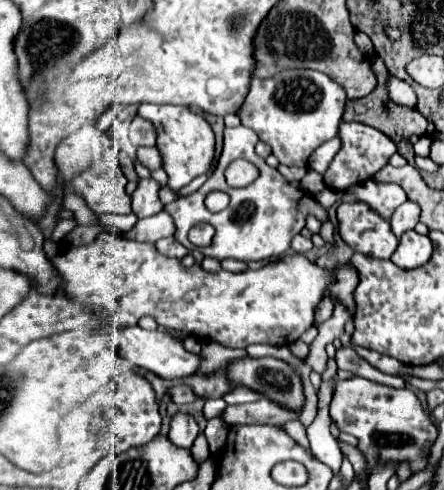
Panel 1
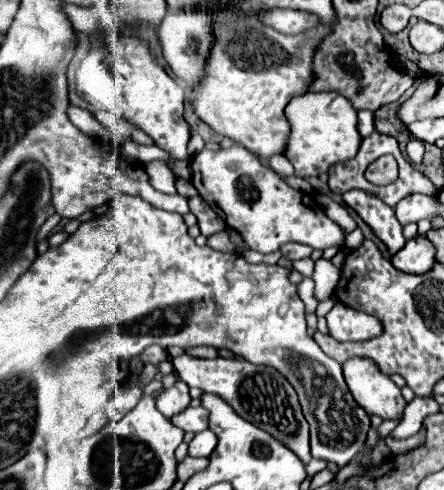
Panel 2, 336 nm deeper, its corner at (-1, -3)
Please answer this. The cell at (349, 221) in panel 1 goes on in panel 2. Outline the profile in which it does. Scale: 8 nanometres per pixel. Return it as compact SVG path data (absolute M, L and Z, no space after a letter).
M349 190L343 194L343 202L371 226L375 236L389 248L389 254L397 254L405 246L395 210L377 200L377 196L371 196L363 190Z

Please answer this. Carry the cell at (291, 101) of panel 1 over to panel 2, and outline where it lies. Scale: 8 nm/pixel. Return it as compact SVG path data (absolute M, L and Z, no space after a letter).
M305 92L285 106L291 132L287 138L285 158L293 164L295 176L311 178L327 172L331 164L349 160L357 154L361 136L357 132L357 110L337 92Z

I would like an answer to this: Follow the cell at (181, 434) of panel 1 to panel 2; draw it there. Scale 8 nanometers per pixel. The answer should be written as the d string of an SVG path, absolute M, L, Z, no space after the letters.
M177 380L177 384L173 388L167 388L159 398L157 398L157 408L161 414L165 414L167 418L177 416L179 412L183 412L185 408L189 408L191 404L191 396L189 396L189 386L181 380Z

